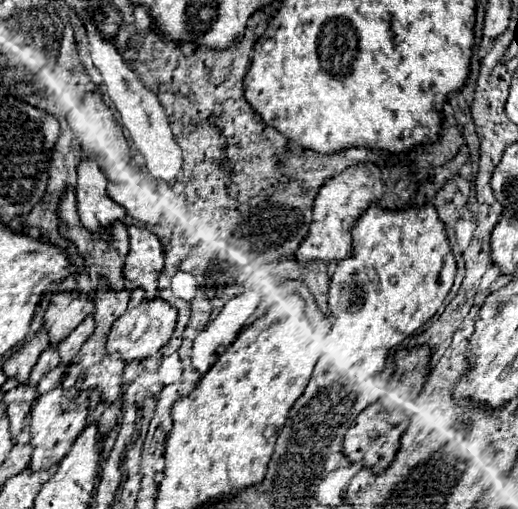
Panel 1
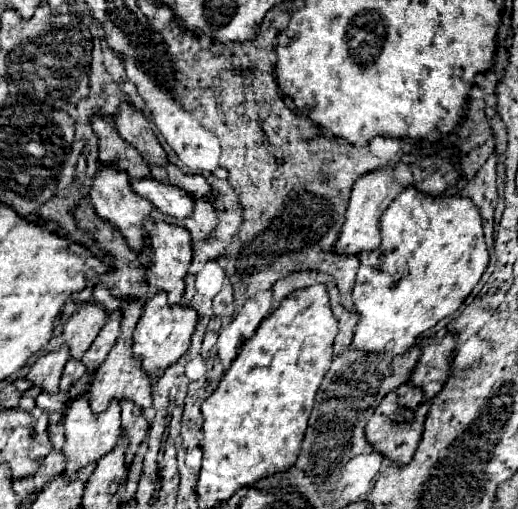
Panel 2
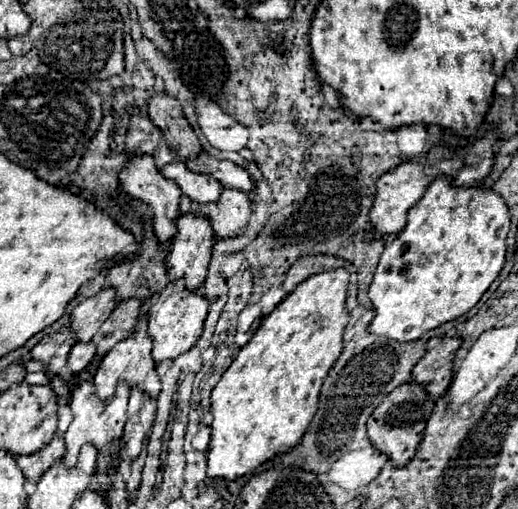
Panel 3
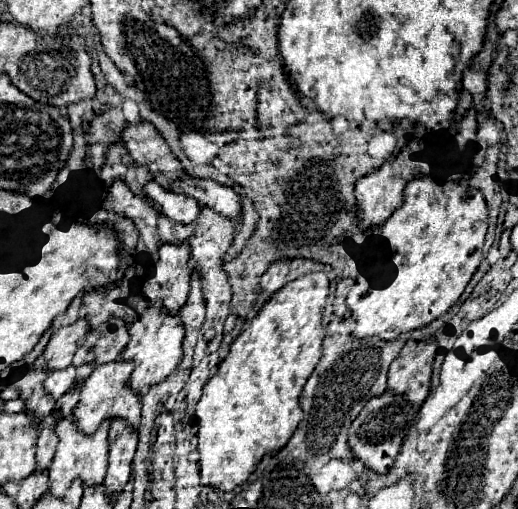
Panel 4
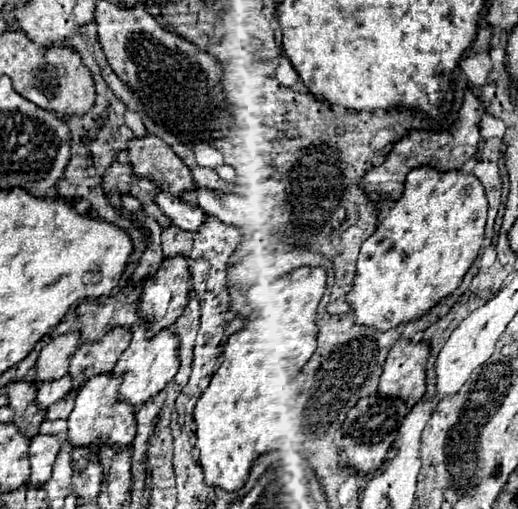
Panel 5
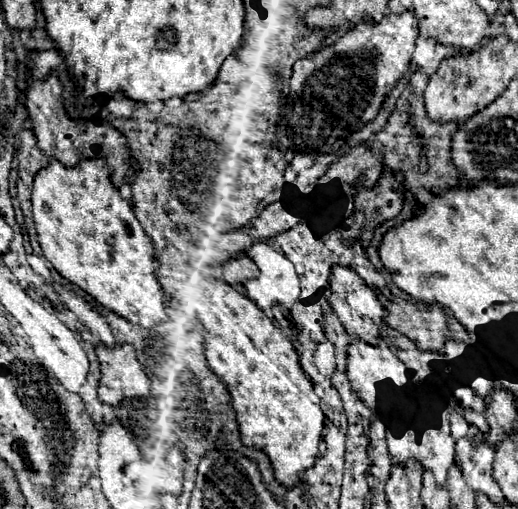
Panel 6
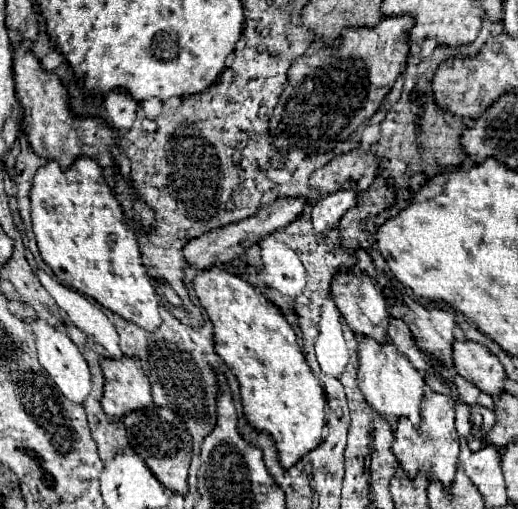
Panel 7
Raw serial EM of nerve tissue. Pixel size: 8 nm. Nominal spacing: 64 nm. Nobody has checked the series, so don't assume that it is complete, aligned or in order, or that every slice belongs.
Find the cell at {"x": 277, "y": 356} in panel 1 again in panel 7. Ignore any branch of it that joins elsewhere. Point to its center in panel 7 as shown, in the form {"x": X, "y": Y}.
{"x": 279, "y": 393}

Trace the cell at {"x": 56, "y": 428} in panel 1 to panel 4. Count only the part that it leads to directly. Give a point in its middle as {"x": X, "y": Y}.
{"x": 78, "y": 456}

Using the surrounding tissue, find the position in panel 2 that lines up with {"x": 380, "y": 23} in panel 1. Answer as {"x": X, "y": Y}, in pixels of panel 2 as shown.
{"x": 411, "y": 15}

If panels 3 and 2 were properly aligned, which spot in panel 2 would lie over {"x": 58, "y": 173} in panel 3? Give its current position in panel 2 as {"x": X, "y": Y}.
{"x": 33, "y": 198}

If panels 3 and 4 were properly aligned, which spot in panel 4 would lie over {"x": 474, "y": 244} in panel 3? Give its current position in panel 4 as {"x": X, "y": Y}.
{"x": 452, "y": 245}

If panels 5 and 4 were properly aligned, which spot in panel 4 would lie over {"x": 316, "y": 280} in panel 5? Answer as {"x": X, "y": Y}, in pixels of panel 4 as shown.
{"x": 317, "y": 285}

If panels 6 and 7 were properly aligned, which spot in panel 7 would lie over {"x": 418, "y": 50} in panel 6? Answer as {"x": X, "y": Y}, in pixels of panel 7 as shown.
{"x": 420, "y": 43}

